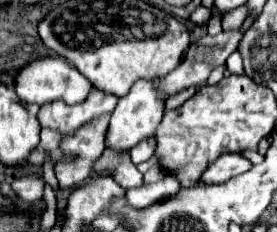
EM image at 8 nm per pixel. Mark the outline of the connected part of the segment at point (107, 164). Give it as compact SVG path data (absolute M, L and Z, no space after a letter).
M104 151L100 159L92 165L92 175L110 175L116 183L120 183L124 189L142 185L142 173L136 169L136 165L130 161L128 151Z

